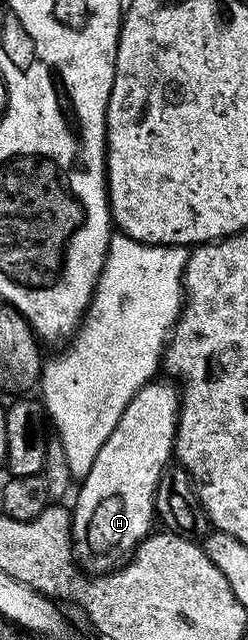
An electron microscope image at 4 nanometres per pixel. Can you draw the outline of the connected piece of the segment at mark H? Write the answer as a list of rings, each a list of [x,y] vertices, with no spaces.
[[[151,381],[136,393],[124,409],[123,416],[120,417],[111,436],[99,448],[91,470],[76,487],[77,499],[71,503],[73,553],[80,567],[89,569],[86,571],[90,573],[108,573],[118,567],[132,553],[134,547],[152,531],[151,524],[154,525],[156,515],[154,493],[157,490],[159,476],[168,467],[173,456],[177,413],[180,410],[178,389],[170,381],[161,381]]]

